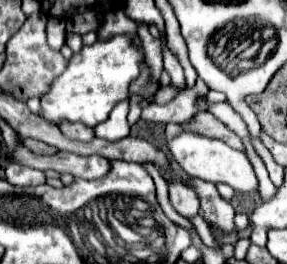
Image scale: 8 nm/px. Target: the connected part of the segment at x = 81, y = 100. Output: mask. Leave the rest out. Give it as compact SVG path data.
M116 35L110 41L96 41L90 47L82 47L74 53L60 77L52 81L48 93L40 97L40 113L46 121L58 125L60 121L78 121L88 127L102 123L112 107L130 97L128 85L140 73L142 51L132 45L130 35Z

